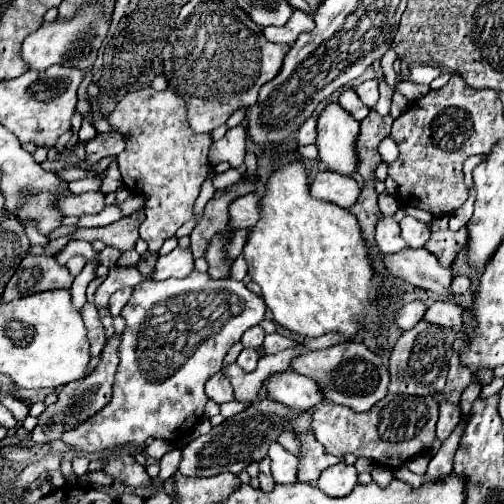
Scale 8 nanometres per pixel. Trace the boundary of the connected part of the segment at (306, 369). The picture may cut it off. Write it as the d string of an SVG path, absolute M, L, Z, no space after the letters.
M350 341L320 351L304 351L292 361L292 365L296 373L308 375L314 381L318 381L324 397L330 403L348 405L354 411L368 411L388 393L388 369L384 367L382 359L376 353L372 353L364 343Z

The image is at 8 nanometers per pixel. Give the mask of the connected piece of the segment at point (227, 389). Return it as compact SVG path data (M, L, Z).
M216 373L214 377L208 379L206 393L216 403L228 403L228 401L234 399L234 389L232 389L228 377L224 377L222 373Z

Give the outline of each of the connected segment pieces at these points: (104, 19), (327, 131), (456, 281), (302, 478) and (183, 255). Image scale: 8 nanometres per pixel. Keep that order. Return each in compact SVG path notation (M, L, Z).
M86 3L80 13L76 13L72 19L54 19L48 23L42 23L38 31L28 35L22 43L22 59L28 63L30 69L44 71L50 65L66 65L76 67L82 71L88 71L98 55L98 49L102 47L102 41L108 35L110 21L112 21L114 7L110 11L102 11L100 3Z
M328 103L318 119L318 159L326 169L352 177L356 173L356 135L360 123L338 103Z
M460 275L452 279L450 289L455 294L465 293L471 286L471 281L467 276Z
M304 431L296 439L302 445L302 457L298 463L298 481L300 483L314 483L324 469L340 463L340 459L336 459L334 455L328 455L324 451L324 445L316 441L314 431Z
M176 247L168 255L158 257L152 277L162 281L162 279L170 279L170 277L186 277L192 271L194 271L194 257L192 257L190 247L186 247L186 249Z

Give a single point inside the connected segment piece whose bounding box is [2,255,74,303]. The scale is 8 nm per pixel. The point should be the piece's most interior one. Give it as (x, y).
(36, 273)

